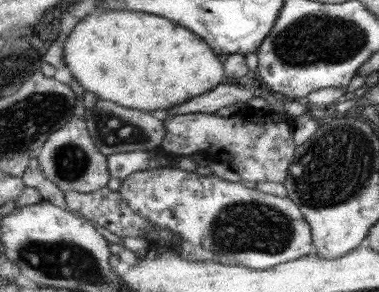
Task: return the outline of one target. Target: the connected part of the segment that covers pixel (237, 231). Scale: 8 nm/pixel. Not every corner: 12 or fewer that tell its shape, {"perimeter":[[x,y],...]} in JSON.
{"perimeter":[[177,168],[118,193],[189,261],[314,252],[293,199]]}

